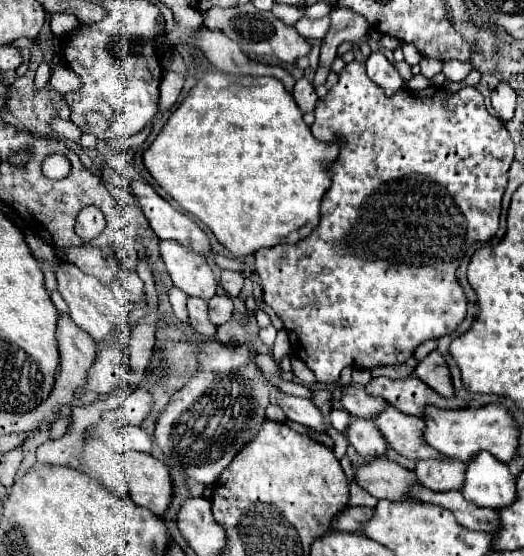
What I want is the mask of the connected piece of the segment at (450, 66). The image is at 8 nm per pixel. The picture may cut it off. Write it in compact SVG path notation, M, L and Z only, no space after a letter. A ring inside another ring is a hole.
M456 60L445 62L442 72L450 82L462 82L470 72L470 64L468 62L456 62Z

